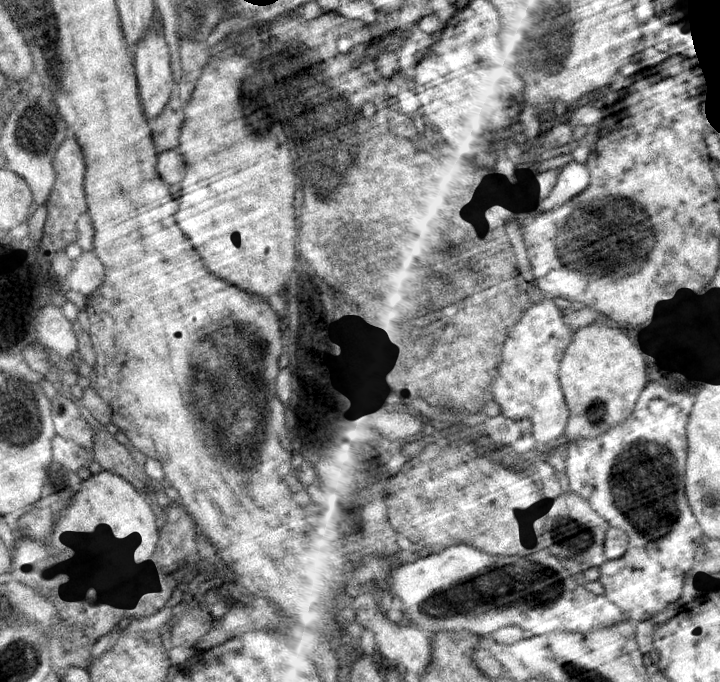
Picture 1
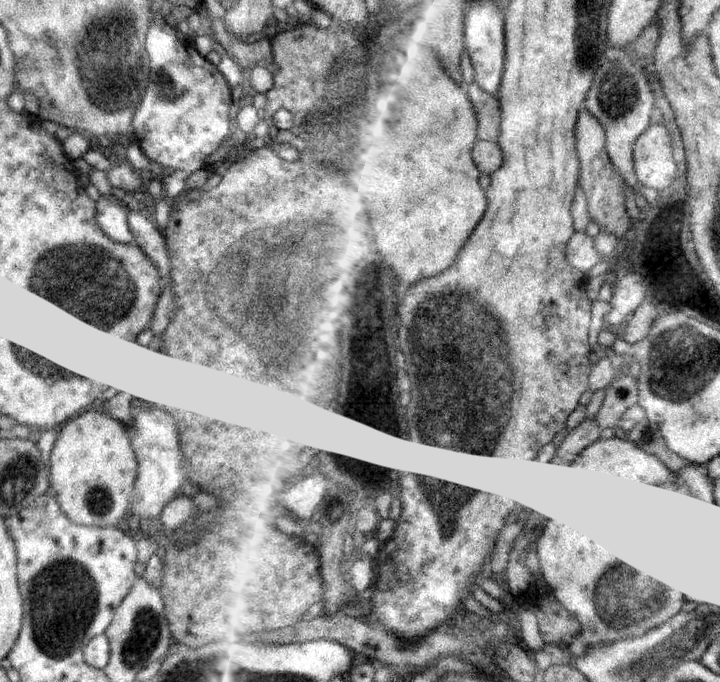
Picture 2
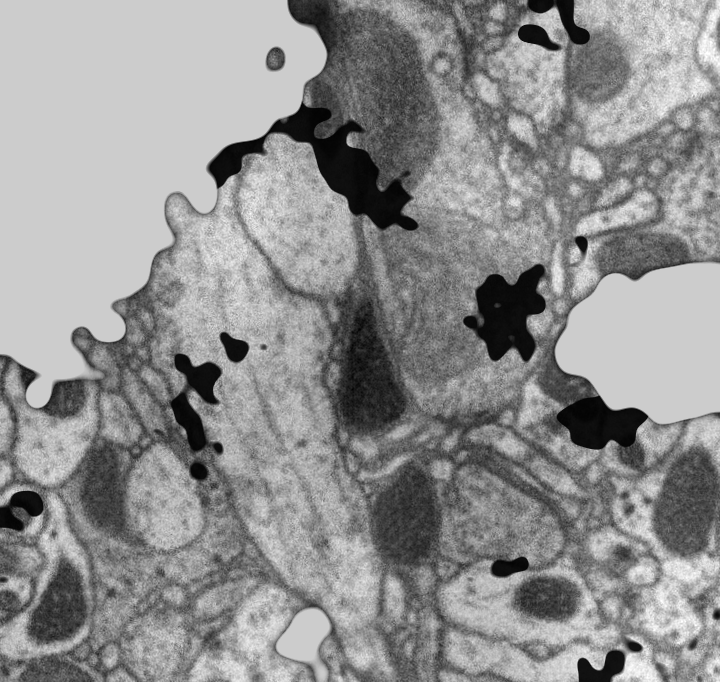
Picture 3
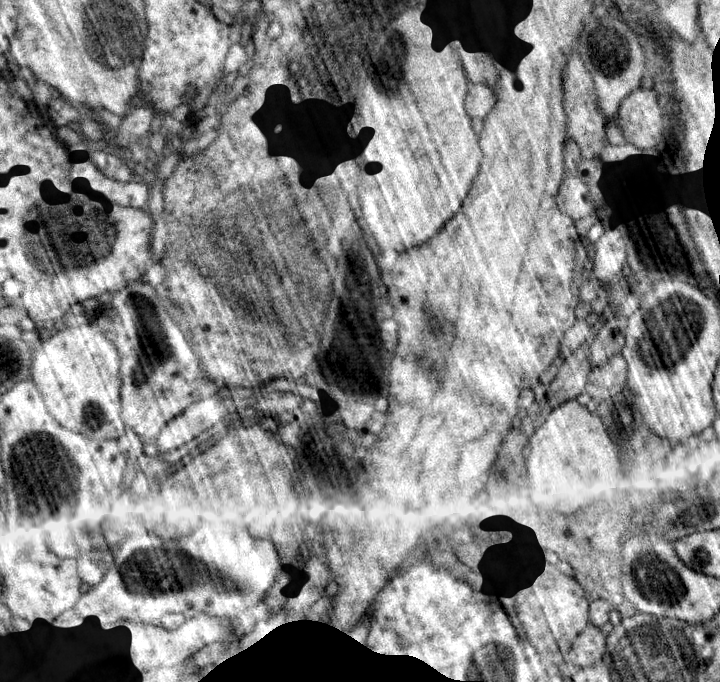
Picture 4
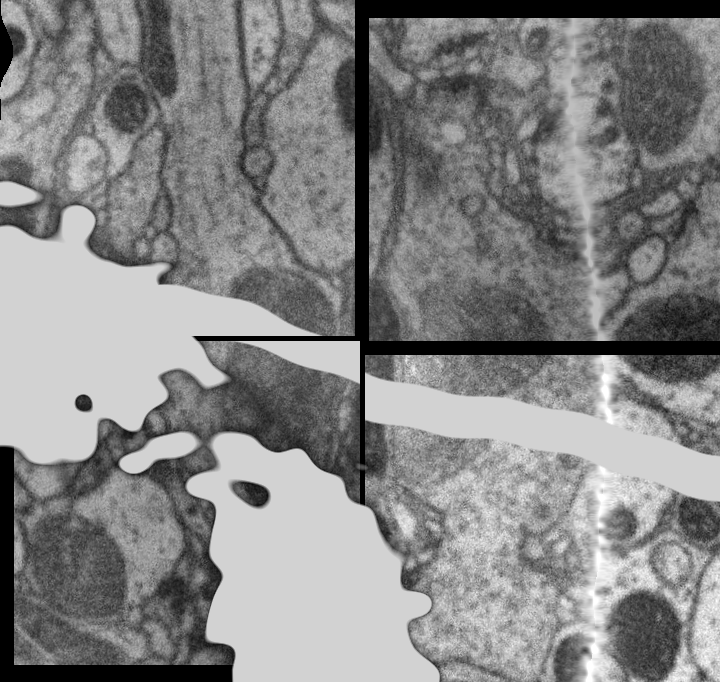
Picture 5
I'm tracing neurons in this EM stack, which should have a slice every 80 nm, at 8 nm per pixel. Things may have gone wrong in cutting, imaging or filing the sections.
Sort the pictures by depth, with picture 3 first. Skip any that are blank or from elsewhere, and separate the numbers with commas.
3, 4, 1, 2, 5

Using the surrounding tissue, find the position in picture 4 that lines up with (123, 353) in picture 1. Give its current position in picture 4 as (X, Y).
(546, 284)

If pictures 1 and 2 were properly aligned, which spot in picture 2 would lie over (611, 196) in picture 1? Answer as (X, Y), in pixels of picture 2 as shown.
(71, 245)

